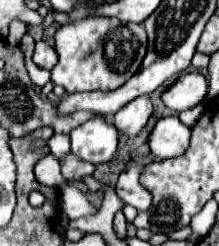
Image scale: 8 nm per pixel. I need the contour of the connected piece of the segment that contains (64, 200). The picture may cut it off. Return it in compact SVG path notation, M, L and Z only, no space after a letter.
M67 183L65 187L59 189L59 197L61 197L61 209L67 213L69 219L79 219L83 215L89 215L89 213L97 211L89 203L89 199L71 183Z

